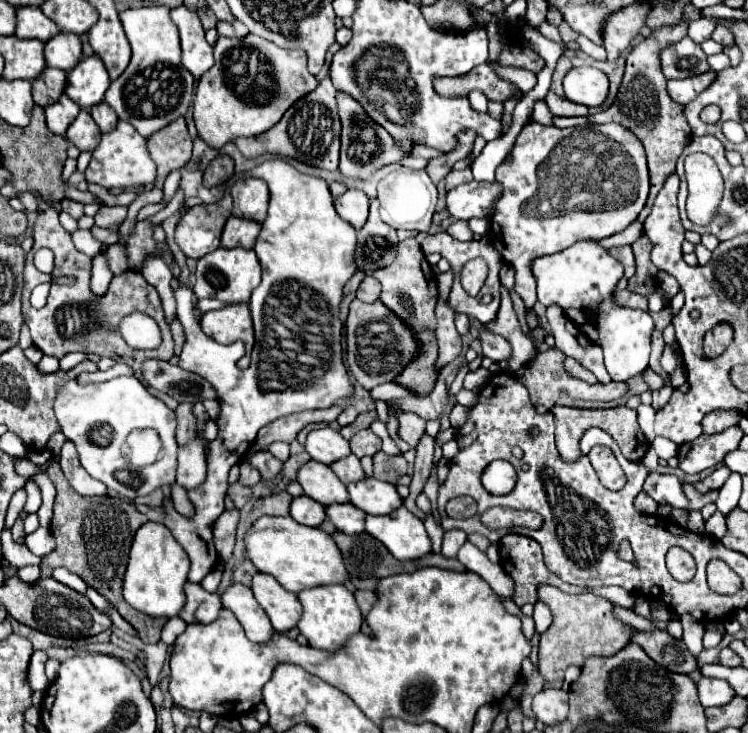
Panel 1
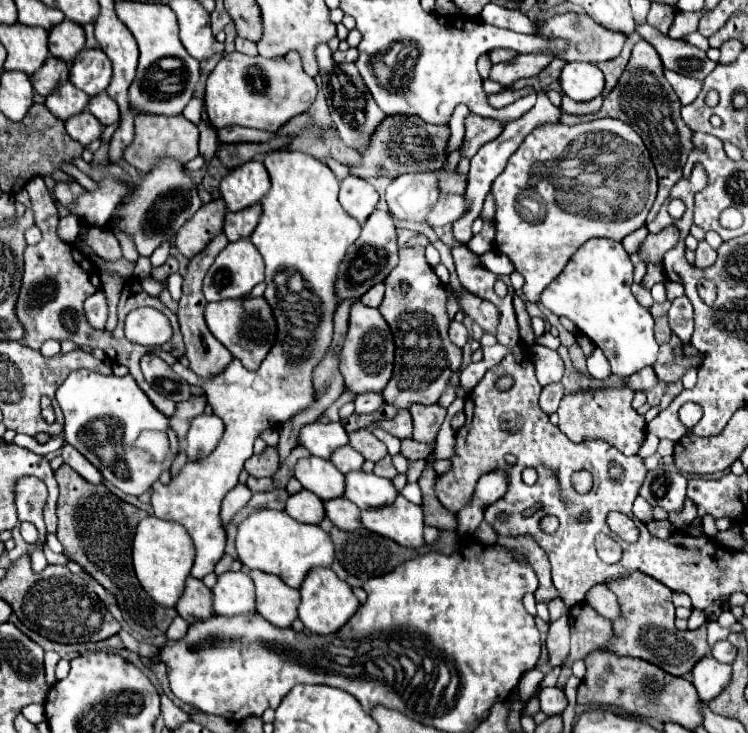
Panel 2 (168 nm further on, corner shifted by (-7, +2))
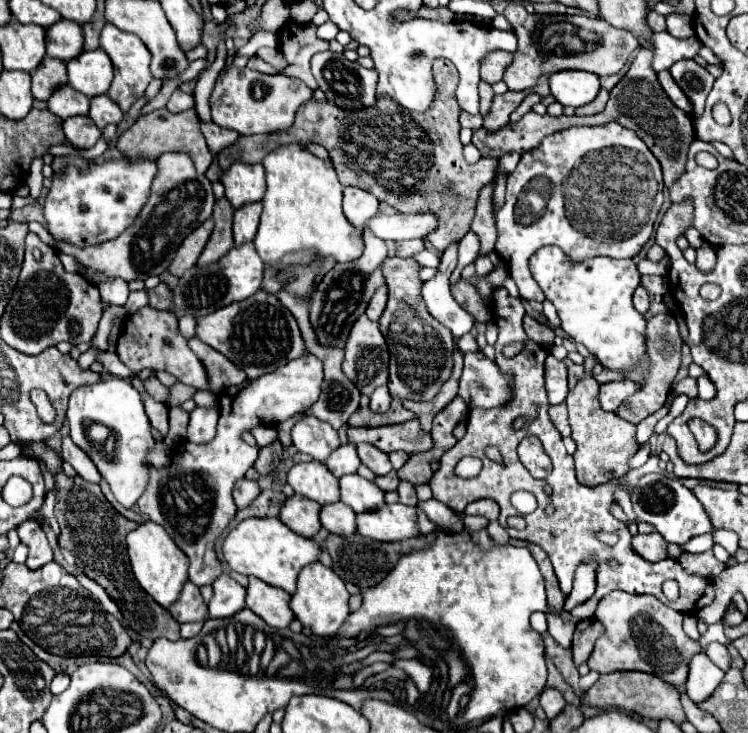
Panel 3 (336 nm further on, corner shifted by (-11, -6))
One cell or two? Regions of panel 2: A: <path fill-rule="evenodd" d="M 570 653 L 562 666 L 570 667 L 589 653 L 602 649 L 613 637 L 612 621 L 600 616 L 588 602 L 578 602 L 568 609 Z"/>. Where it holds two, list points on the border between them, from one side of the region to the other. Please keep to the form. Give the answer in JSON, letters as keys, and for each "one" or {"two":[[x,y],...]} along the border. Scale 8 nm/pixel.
{"A":"one"}

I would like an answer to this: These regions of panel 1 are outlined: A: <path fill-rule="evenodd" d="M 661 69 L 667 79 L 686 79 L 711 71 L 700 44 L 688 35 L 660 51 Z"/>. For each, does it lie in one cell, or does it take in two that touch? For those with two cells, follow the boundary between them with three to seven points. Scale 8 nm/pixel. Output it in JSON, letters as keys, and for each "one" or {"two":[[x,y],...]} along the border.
{"A":"one"}

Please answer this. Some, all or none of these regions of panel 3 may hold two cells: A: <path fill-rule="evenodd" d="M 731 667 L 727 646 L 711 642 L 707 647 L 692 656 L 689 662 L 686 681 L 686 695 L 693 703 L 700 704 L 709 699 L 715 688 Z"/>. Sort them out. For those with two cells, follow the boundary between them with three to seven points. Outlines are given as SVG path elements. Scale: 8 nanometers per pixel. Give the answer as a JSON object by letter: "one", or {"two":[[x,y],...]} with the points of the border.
{"A":{"two":[[703,650],[713,662],[724,671]]}}

